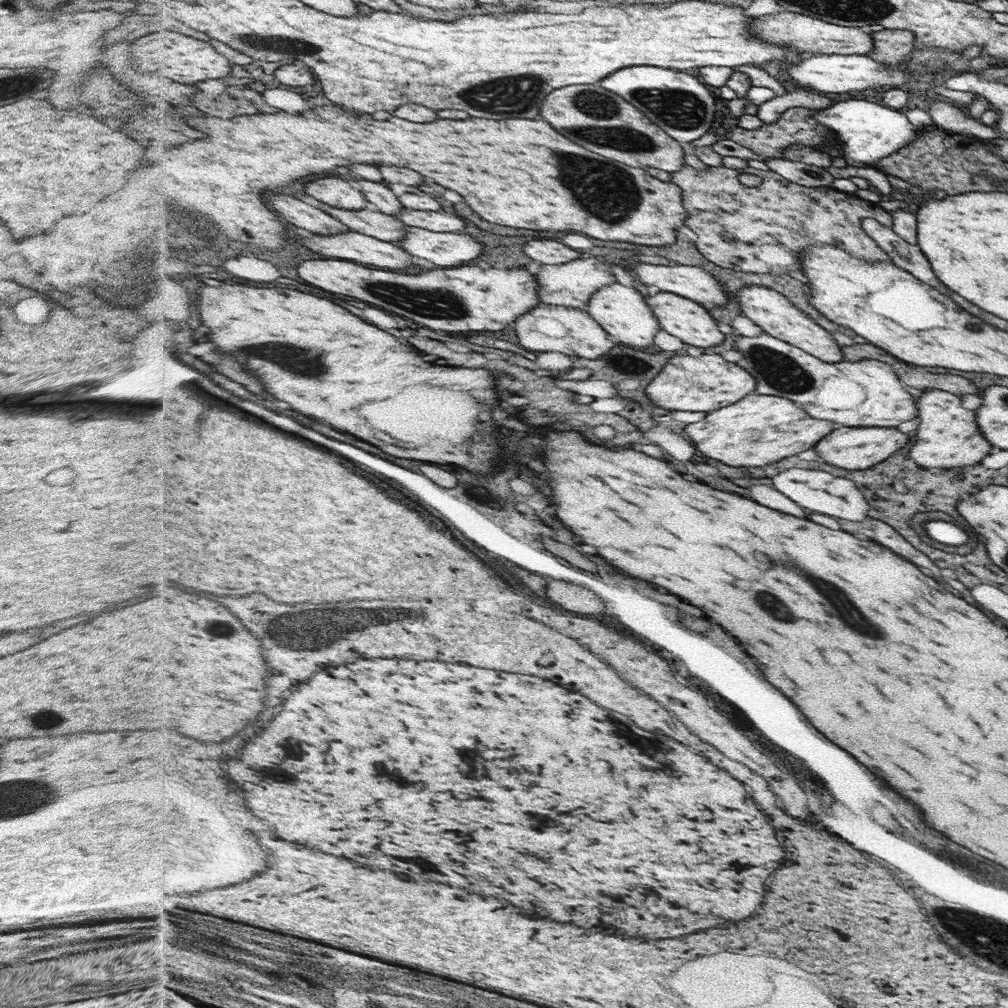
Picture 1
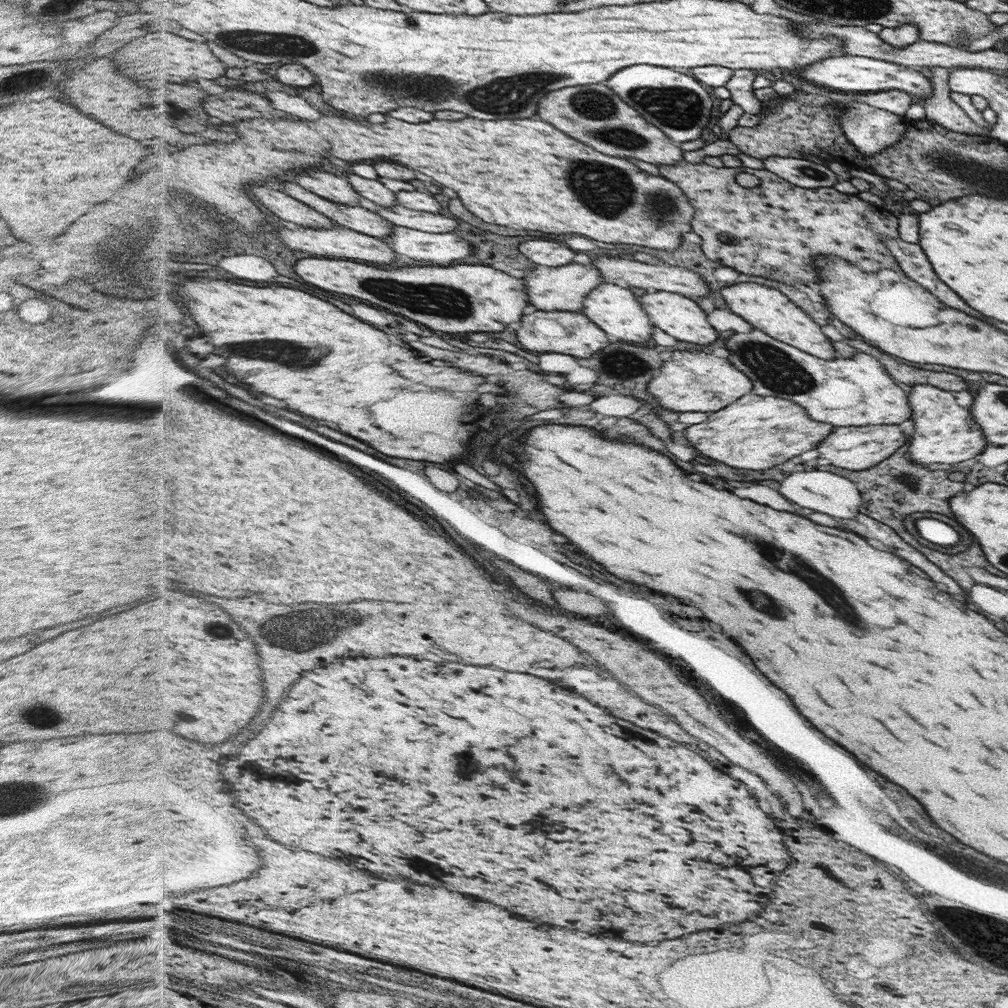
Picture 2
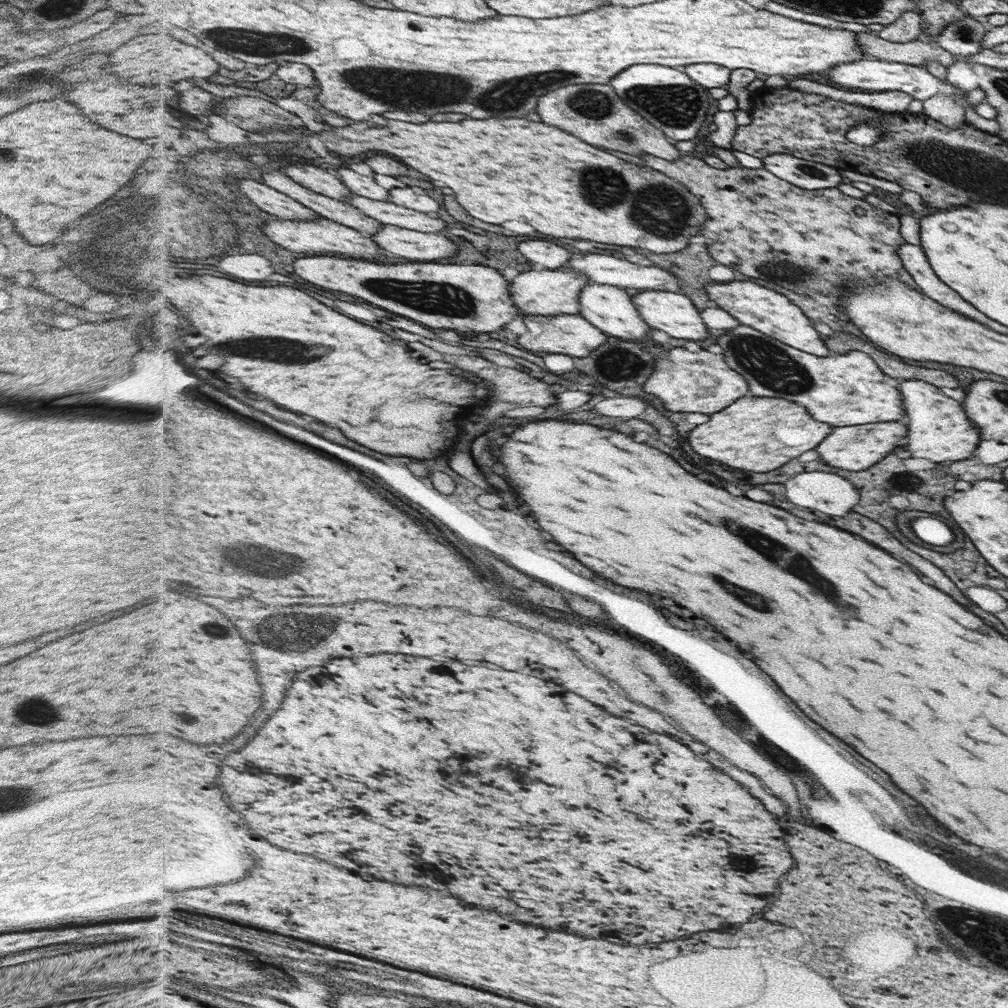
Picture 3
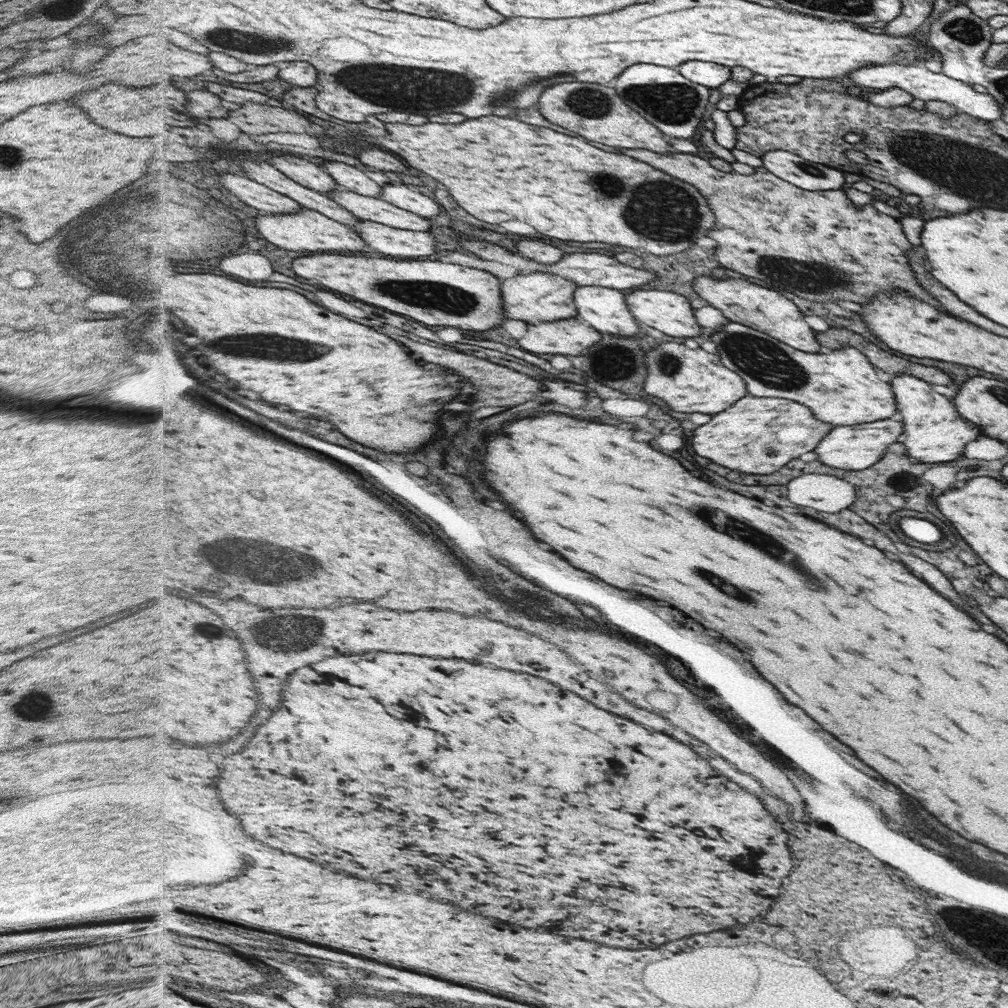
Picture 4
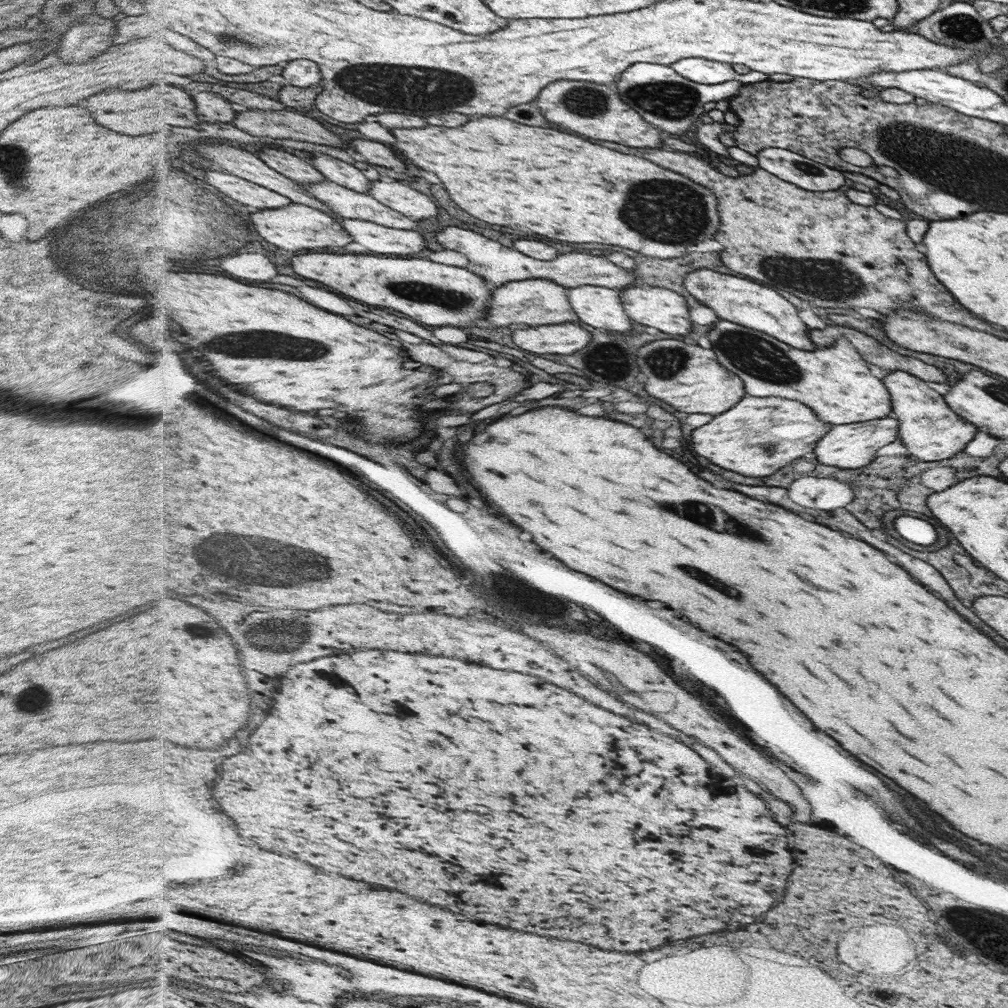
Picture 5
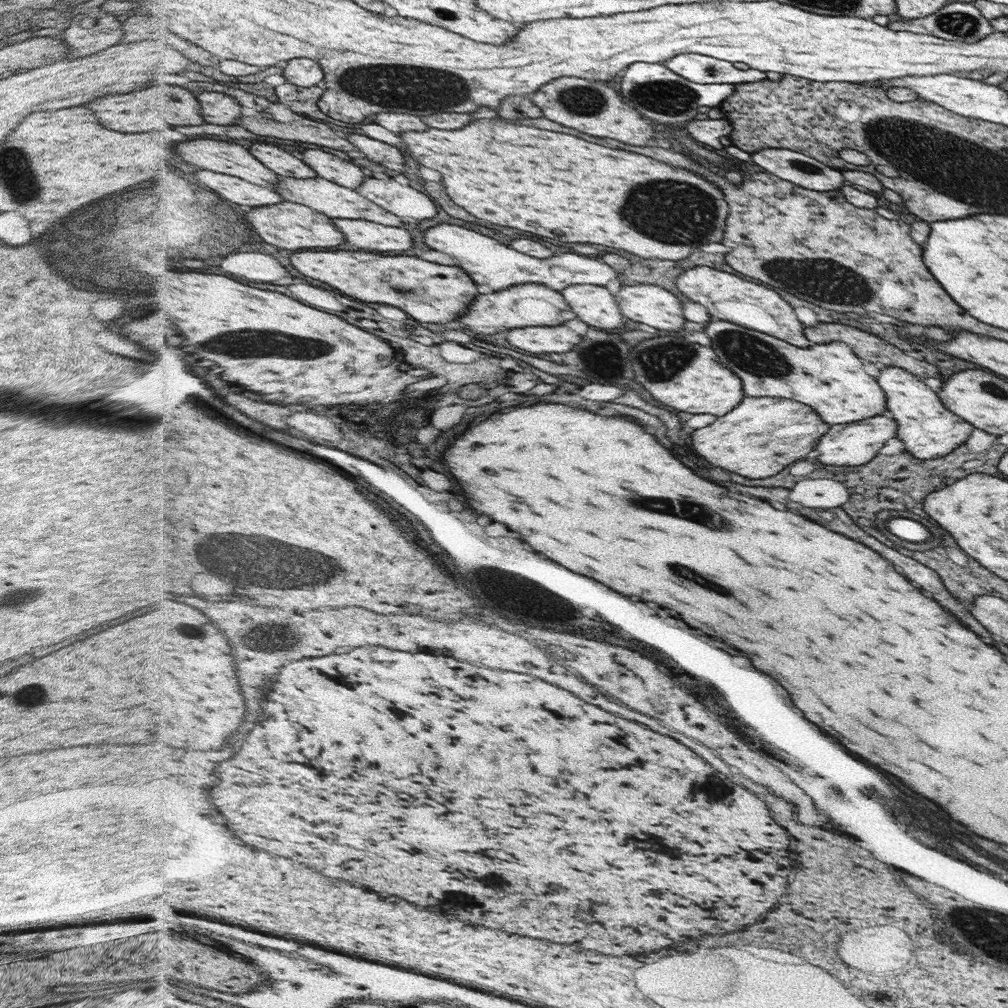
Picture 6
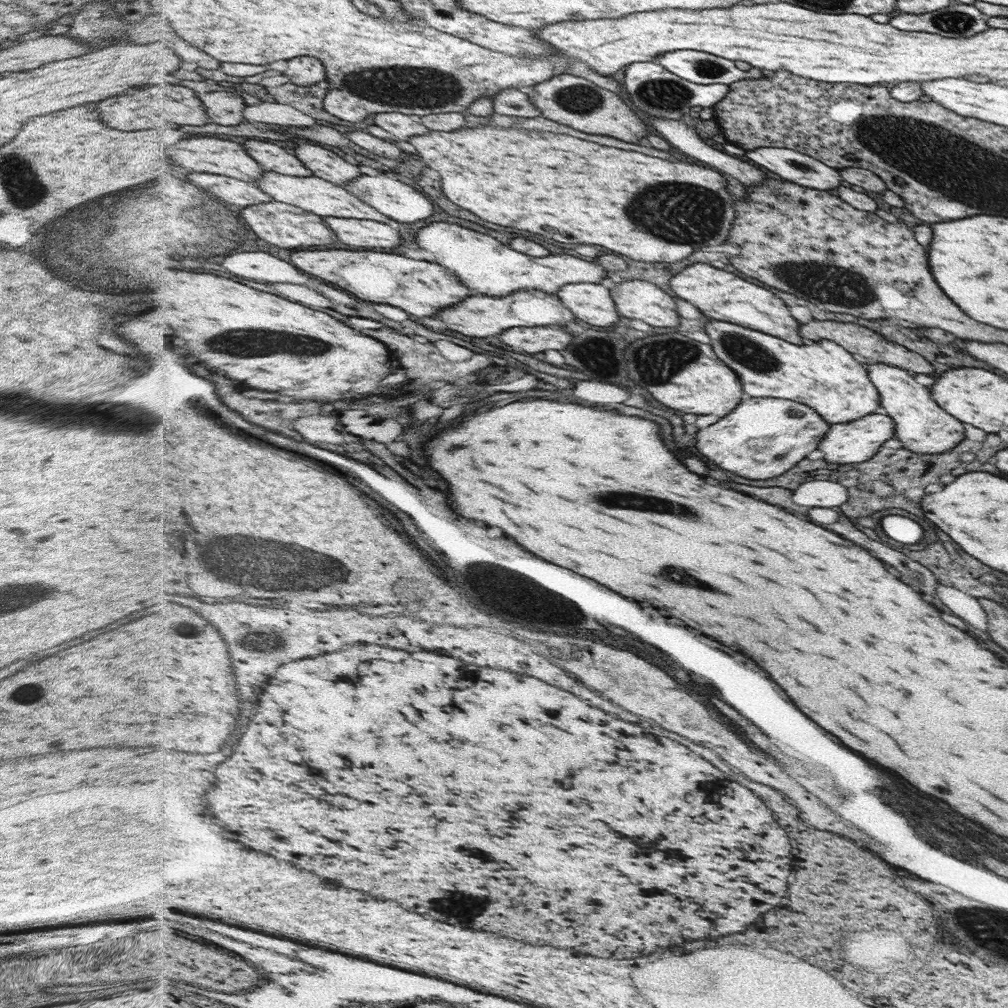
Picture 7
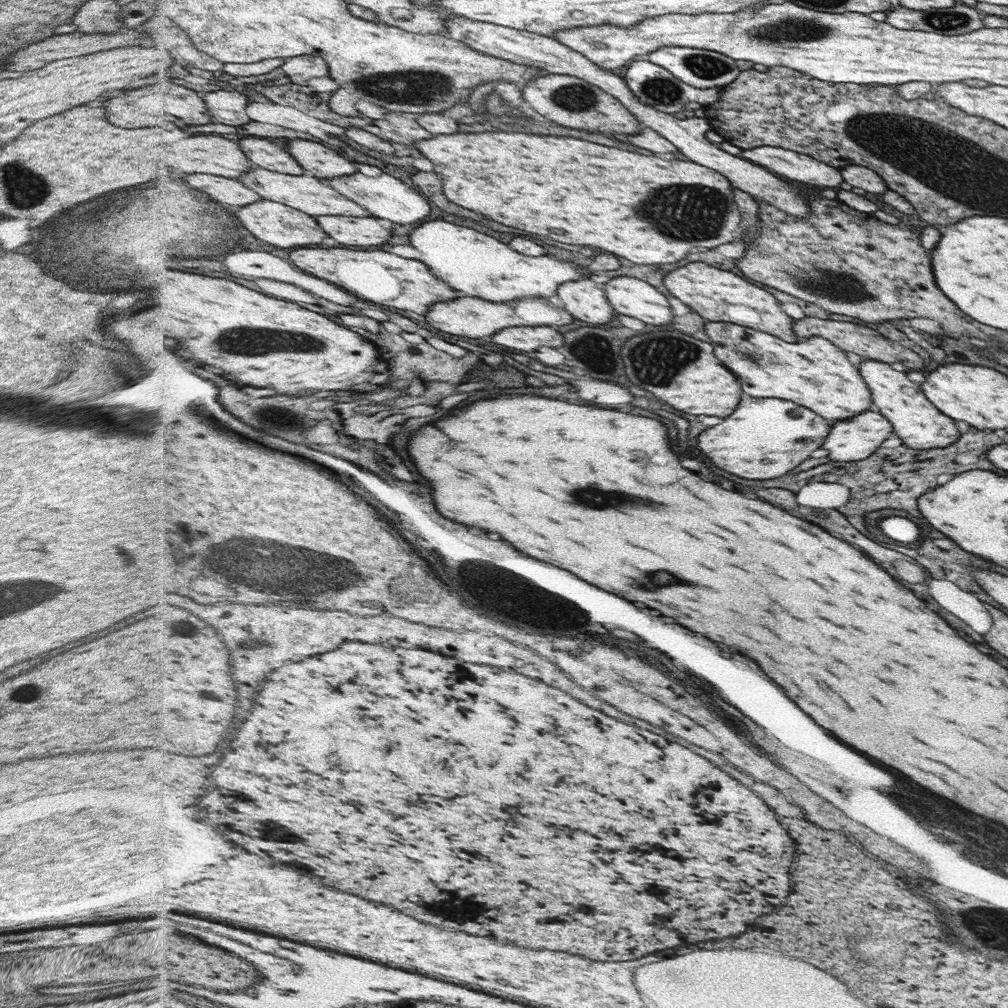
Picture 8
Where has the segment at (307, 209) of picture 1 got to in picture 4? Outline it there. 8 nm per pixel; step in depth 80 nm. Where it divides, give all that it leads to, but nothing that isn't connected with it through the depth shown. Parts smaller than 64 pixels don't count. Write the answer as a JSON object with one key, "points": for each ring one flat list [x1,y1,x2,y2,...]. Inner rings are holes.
{"points":[[222,174,223,186,232,195,237,196,243,202,261,211,272,214,290,214,301,211,304,207,294,197,286,196,265,184,260,184,257,180,248,178,246,174,236,176,236,174]]}

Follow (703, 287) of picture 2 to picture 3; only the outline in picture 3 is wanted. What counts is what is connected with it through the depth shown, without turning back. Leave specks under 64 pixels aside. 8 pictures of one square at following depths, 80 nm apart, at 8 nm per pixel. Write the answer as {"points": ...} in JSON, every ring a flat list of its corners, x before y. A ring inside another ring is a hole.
{"points":[[586,254,576,258,572,256,565,267,585,272,592,285,610,284,634,290,664,290,666,282,670,282,672,278,668,270,638,266,625,258,614,258,606,254]]}

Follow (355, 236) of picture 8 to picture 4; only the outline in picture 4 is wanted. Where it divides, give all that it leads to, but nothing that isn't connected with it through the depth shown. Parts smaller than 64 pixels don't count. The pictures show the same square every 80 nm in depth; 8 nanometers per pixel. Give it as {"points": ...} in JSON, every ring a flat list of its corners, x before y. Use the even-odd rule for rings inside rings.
{"points":[[373,220,362,221,354,229,376,252,382,252,380,256,390,254,400,258,424,259,436,252,436,242,428,231,394,228]]}

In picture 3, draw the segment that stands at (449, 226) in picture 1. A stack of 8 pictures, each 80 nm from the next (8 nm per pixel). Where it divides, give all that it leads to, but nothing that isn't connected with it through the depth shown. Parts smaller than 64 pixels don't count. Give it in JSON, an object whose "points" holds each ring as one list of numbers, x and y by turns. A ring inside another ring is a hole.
{"points":[[352,193,348,201,368,216,381,220,386,225,427,233,436,233,438,230,444,230,444,226,446,226,444,221,438,217,407,209,394,201,374,200,356,193]]}

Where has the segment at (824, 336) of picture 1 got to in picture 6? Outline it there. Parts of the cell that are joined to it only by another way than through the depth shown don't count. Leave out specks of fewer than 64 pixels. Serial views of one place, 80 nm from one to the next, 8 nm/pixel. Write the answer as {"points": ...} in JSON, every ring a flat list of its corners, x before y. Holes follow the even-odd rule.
{"points":[[694,266,682,272,676,279,676,284,686,298,706,306,706,310,720,320,730,320,732,324,742,324,744,328,754,328,755,331,769,333,770,336,778,337,798,348,808,348,813,345,811,340,805,337,806,327,798,322,794,308,770,287,760,286,760,282,752,284,725,271]]}

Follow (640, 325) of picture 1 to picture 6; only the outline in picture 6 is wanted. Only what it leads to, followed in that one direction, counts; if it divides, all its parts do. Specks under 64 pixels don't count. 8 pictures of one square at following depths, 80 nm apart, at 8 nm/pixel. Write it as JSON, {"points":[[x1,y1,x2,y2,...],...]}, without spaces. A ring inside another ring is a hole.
{"points":[[577,284,561,290,562,296,570,300,570,308,578,312,577,318,596,328,622,328,625,314,620,314,614,296,604,286]]}

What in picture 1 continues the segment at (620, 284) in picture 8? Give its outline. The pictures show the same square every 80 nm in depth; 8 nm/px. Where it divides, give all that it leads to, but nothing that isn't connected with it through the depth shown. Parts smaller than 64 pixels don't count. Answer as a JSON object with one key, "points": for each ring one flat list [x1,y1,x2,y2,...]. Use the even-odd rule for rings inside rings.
{"points":[[658,292,654,296,647,296,645,300,650,300,650,308,654,308,654,316,662,320,662,330,668,334,680,338,686,344,708,348,708,346,717,346,724,342,726,336,716,328,714,318,706,312,703,305,698,306,697,301,690,300,686,297,676,296,672,292]]}

